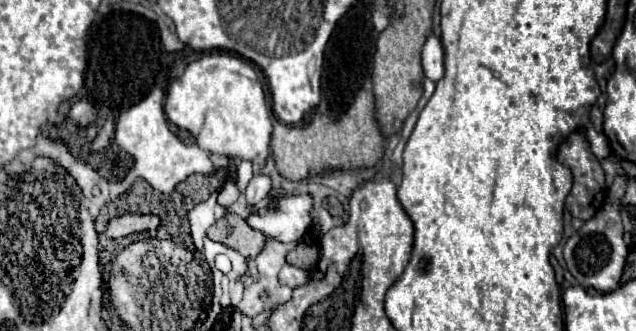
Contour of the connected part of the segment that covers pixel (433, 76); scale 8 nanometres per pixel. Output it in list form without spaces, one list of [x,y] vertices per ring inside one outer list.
[[[429,35],[425,45],[423,45],[423,53],[421,53],[421,63],[423,63],[423,71],[425,77],[429,77],[431,81],[439,81],[445,71],[443,71],[443,47],[439,37]]]

